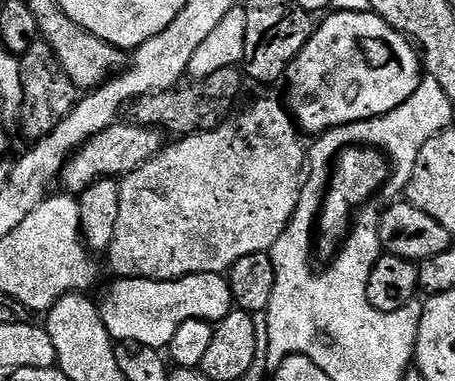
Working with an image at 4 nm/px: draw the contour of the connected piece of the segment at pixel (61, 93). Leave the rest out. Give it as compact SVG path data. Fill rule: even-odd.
M39 39L33 42L33 47L24 56L19 57L21 62L21 90L23 91L23 108L19 112L17 121L18 127L23 127L23 132L28 136L28 141L40 140L43 136L48 136L53 129L75 109L77 101L80 99L80 89L75 87L75 83L65 74L57 54L48 46L46 40Z

